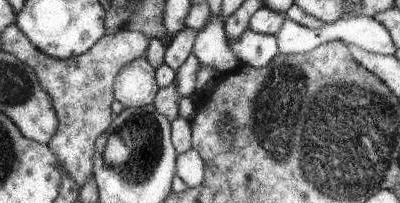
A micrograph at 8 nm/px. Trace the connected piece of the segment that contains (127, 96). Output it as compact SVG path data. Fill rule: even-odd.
M147 58L133 60L115 79L115 98L124 108L151 105L160 87Z

